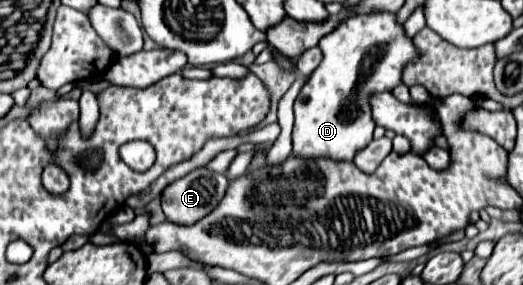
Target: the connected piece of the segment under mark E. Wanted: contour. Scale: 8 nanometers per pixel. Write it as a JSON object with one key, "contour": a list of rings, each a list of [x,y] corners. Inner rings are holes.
{"contour":[[[206,167],[194,169],[188,175],[176,179],[174,183],[170,183],[164,191],[162,191],[162,211],[166,215],[168,221],[172,223],[180,223],[180,225],[192,225],[196,223],[196,219],[202,219],[204,215],[208,215],[208,211],[212,211],[216,207],[216,203],[220,203],[220,199],[224,197],[224,191],[228,187],[228,177],[222,173],[214,173]]]}

